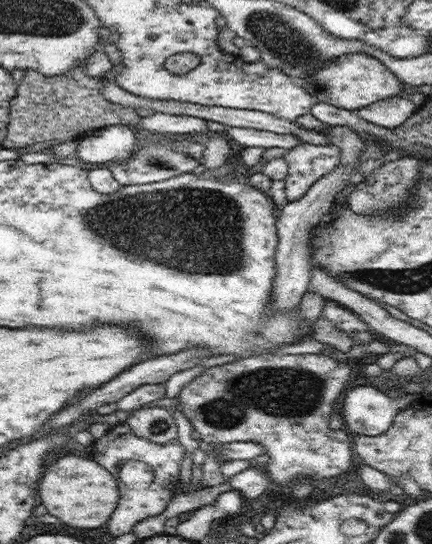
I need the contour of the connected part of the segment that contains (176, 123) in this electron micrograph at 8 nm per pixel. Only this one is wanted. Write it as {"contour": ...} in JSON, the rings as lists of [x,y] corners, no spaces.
{"contour":[[[156,112],[152,116],[144,117],[137,125],[141,130],[152,133],[188,136],[197,132],[206,132],[208,121],[197,116],[184,116],[178,114],[162,114]]]}

